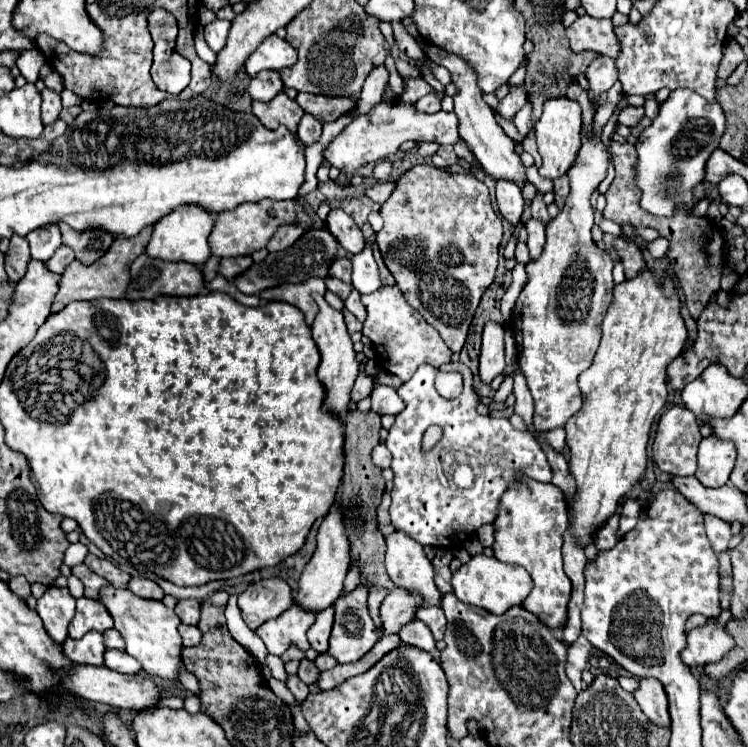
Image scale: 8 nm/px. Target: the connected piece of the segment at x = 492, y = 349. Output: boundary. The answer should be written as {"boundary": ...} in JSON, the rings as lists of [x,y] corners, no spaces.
{"boundary":[[[499,323],[485,325],[481,355],[479,355],[479,377],[481,377],[483,385],[489,385],[505,369],[503,333],[505,333],[505,329]]]}

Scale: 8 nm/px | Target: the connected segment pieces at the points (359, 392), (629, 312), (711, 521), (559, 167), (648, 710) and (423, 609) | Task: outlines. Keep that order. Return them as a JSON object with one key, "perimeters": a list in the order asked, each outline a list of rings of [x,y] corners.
{"perimeters":[[[[365,371],[359,373],[355,379],[355,385],[351,389],[351,399],[359,401],[359,399],[371,395],[371,391],[373,391],[373,377],[369,377]]],[[[645,269],[641,275],[637,275],[635,279],[629,279],[629,281],[623,281],[619,285],[615,285],[615,291],[613,291],[613,305],[611,309],[607,311],[605,319],[603,319],[603,337],[601,337],[601,345],[595,353],[595,359],[591,363],[591,367],[587,371],[583,371],[579,375],[579,389],[581,389],[581,395],[583,395],[583,407],[565,423],[565,431],[567,431],[567,449],[569,449],[569,475],[575,479],[575,493],[573,493],[573,503],[569,507],[569,515],[573,517],[571,521],[571,535],[575,537],[577,545],[581,547],[587,547],[589,543],[593,543],[595,539],[595,533],[607,523],[607,519],[617,511],[617,505],[621,503],[621,499],[631,491],[633,485],[637,485],[643,477],[645,477],[645,469],[647,469],[647,441],[649,441],[649,433],[651,433],[651,423],[655,419],[655,415],[663,409],[665,401],[667,401],[667,383],[665,383],[665,375],[667,375],[667,365],[681,353],[683,345],[685,345],[685,339],[687,339],[687,329],[685,329],[685,323],[679,315],[679,297],[675,295],[675,289],[673,289],[673,281],[669,277],[665,277],[665,285],[663,289],[657,287],[653,275],[649,269]]],[[[705,515],[705,531],[707,531],[707,537],[709,537],[715,553],[721,553],[727,549],[729,539],[731,539],[731,525],[729,523],[725,523],[713,515]]],[[[557,97],[557,99],[547,99],[543,113],[539,121],[535,123],[535,139],[537,139],[537,149],[543,159],[543,165],[539,167],[539,173],[547,179],[557,179],[569,171],[573,165],[573,159],[577,157],[581,139],[581,105],[577,101],[571,101],[567,97]]],[[[639,677],[639,687],[633,691],[637,703],[641,705],[643,713],[649,717],[651,723],[657,725],[669,725],[669,713],[667,713],[667,695],[665,689],[657,679],[651,677]]],[[[421,605],[417,611],[417,619],[421,619],[433,633],[433,637],[439,641],[445,633],[445,615],[439,605]]]]}

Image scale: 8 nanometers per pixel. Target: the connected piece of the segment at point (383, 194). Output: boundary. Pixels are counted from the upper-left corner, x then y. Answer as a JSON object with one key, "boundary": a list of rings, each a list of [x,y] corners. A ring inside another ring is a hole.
{"boundary":[[[397,181],[379,182],[371,187],[367,187],[367,189],[365,189],[365,195],[367,195],[369,199],[373,199],[375,203],[383,203],[383,201],[393,193],[395,185],[397,185]]]}

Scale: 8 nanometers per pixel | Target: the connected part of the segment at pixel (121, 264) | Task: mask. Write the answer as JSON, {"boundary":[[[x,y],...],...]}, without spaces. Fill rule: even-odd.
{"boundary":[[[147,227],[145,231],[141,231],[139,235],[127,239],[127,237],[115,237],[113,245],[109,247],[109,251],[93,265],[85,267],[83,263],[73,261],[61,275],[59,281],[59,291],[53,299],[51,305],[51,313],[59,313],[67,303],[71,301],[91,301],[91,299],[99,299],[99,297],[109,297],[109,299],[121,299],[125,295],[125,287],[129,283],[129,267],[131,263],[145,251],[145,243],[149,241],[153,227]]]}

